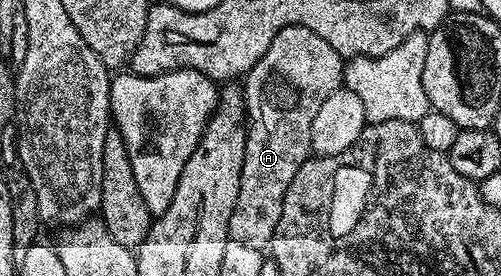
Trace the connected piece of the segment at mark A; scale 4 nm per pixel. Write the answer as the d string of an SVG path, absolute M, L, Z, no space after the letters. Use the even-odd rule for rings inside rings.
M291 26L282 28L278 36L274 36L274 44L254 64L254 68L242 82L244 91L244 108L248 123L246 136L246 160L242 160L242 180L238 184L238 200L234 204L234 212L230 216L228 236L238 244L250 244L250 248L263 251L271 243L274 232L278 228L278 216L282 216L282 200L286 200L286 188L290 188L290 180L302 168L302 164L312 154L310 128L314 124L314 116L318 108L322 108L326 96L341 89L344 80L346 62L341 58L322 36L318 36L310 28Z

